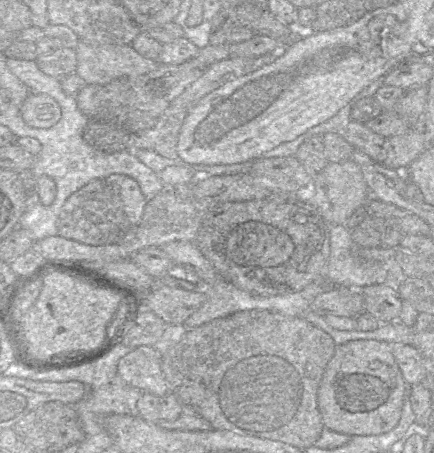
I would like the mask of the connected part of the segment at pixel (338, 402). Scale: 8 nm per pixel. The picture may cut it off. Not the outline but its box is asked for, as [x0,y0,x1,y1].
[318,340,406,437]

